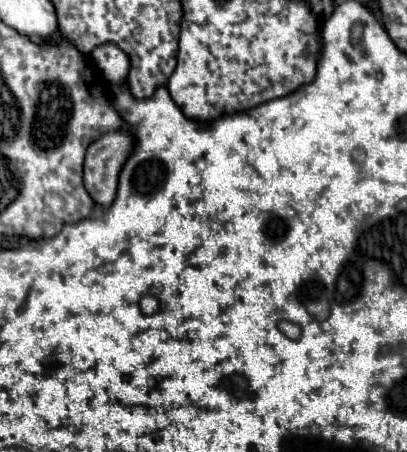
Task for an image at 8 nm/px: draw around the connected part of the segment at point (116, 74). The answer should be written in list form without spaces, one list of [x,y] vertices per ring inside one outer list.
[[[115,44],[97,46],[91,52],[91,58],[111,84],[115,84],[115,86],[125,84],[125,78],[127,78],[127,72],[129,72],[129,58]]]

